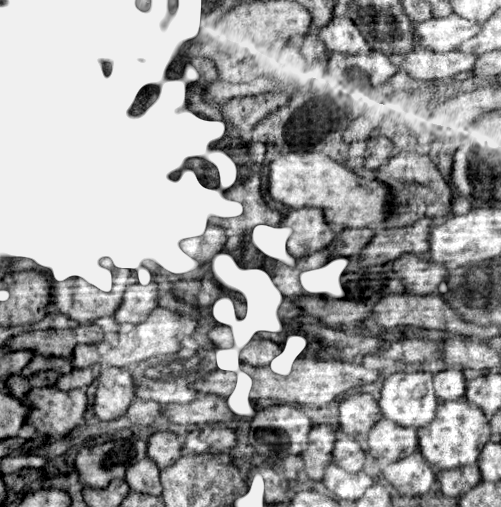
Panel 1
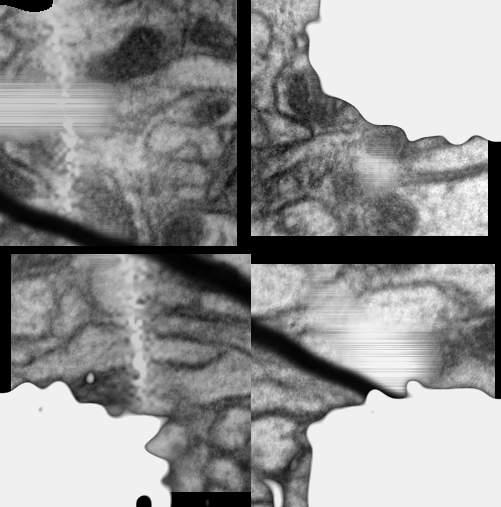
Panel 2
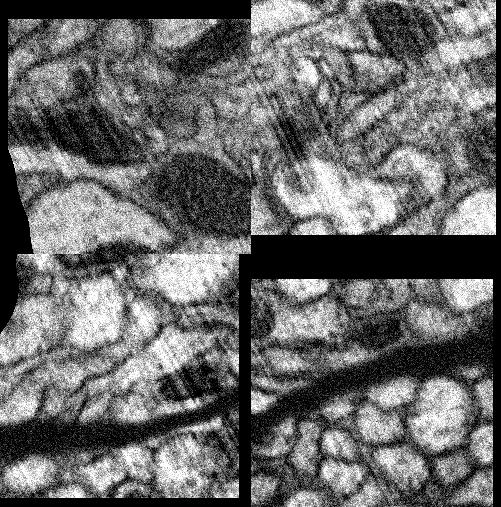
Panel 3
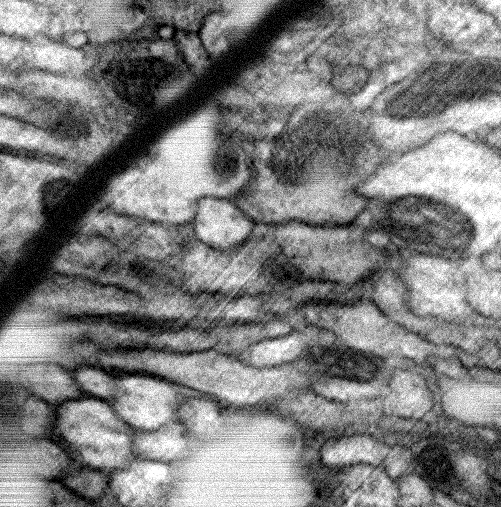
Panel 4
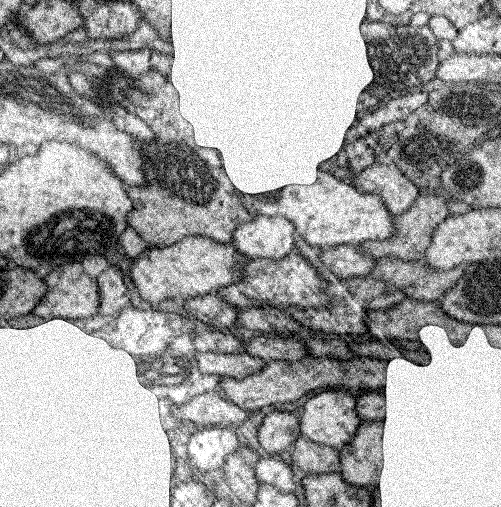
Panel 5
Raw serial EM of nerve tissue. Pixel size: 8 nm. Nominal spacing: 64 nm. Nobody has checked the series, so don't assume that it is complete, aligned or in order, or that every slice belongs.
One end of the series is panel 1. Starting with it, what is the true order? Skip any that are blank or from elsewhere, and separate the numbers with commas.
1, 3, 4, 2, 5

